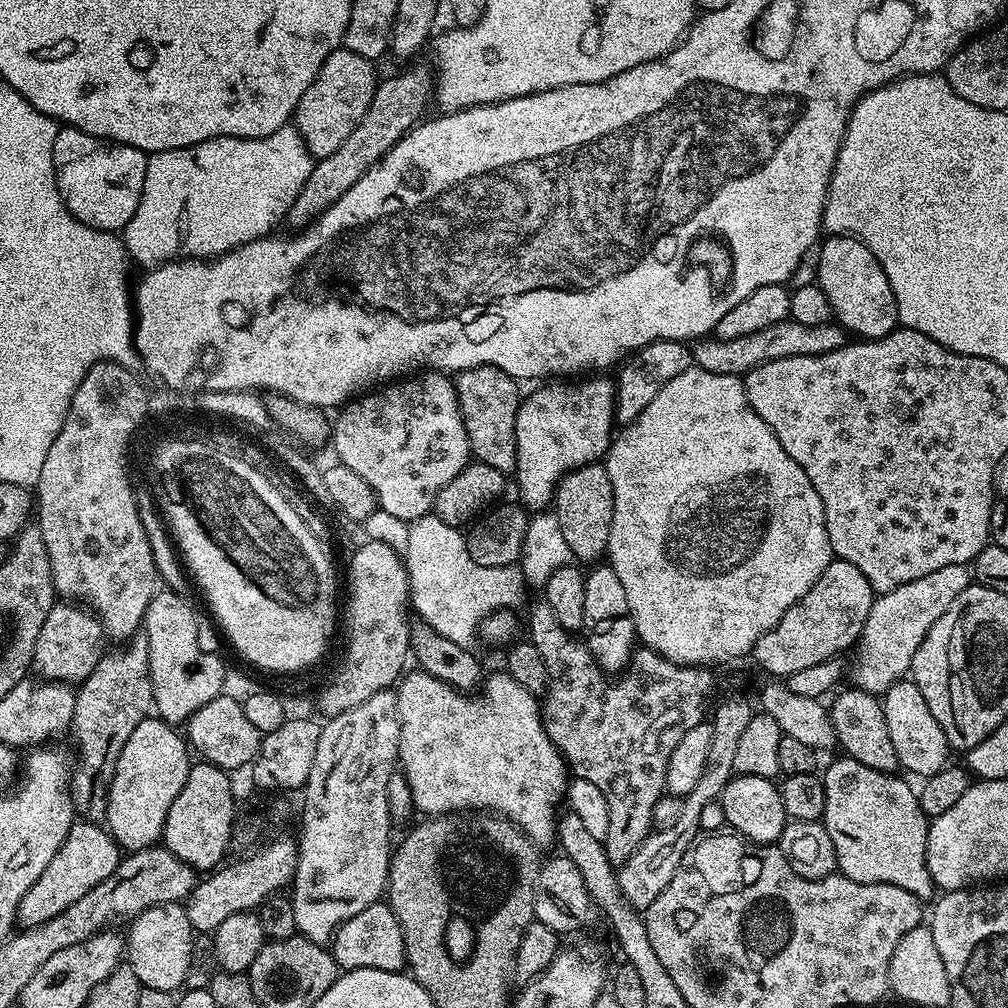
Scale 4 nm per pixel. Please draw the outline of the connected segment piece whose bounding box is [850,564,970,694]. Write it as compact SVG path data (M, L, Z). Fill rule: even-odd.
M959 564L958 566L942 566L942 570L934 570L934 574L926 574L926 578L918 578L918 582L906 582L906 586L898 586L898 590L879 593L873 599L870 614L866 618L858 641L860 657L850 664L850 676L852 672L853 678L856 679L853 680L855 687L861 688L864 692L883 694L888 691L891 684L905 679L909 675L912 659L922 638L926 638L930 626L934 626L934 622L938 622L938 618L942 618L942 614L946 614L950 602L954 602L954 598L962 590L966 590L969 583L969 569L965 565Z

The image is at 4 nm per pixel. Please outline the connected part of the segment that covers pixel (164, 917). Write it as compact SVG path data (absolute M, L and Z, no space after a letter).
M163 904L142 910L131 921L132 929L126 932L126 964L138 974L141 985L154 990L175 993L185 987L184 979L192 968L192 939L194 933L184 904Z

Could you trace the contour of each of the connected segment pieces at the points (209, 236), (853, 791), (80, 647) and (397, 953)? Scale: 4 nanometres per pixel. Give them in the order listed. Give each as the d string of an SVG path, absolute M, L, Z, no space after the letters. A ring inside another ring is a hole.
M285 126L257 140L219 136L185 148L171 148L149 155L146 182L142 182L142 198L134 218L122 229L124 251L145 269L168 264L177 257L215 258L223 252L269 235L279 220L288 215L294 198L310 178L314 158L294 126Z
M841 755L839 759L822 772L826 790L822 823L830 834L830 842L834 842L837 869L846 878L854 878L854 882L902 886L902 890L910 890L921 902L931 901L934 885L926 862L930 820L924 815L917 789L911 788L903 775L870 770L870 766L862 766L862 762L849 756Z
M57 602L50 614L46 614L46 622L42 622L42 630L34 646L32 668L37 677L79 686L91 674L94 666L98 666L100 657L105 655L106 637L103 624L87 607L75 608L72 604L75 603Z
M384 902L366 906L366 910L361 910L360 913L354 914L354 918L342 922L330 941L330 951L336 965L344 972L363 968L404 972L408 962L402 926L398 926L398 918Z

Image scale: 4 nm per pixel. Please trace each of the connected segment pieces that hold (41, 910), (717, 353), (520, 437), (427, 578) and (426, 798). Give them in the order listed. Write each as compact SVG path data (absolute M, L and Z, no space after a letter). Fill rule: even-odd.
M96 822L73 823L58 854L50 858L50 866L46 866L38 882L34 882L30 890L26 890L16 911L17 921L24 928L33 928L35 924L41 924L62 914L62 910L66 910L66 906L74 906L74 902L78 902L82 894L90 894L90 890L94 890L98 882L106 882L106 878L114 874L121 859L122 849L112 839L112 834L107 827Z
M789 318L774 322L774 326L766 326L755 334L745 334L742 338L701 338L692 344L690 349L695 367L710 370L710 374L730 374L743 378L750 370L766 362L774 362L778 358L830 354L830 350L844 347L849 340L849 333L835 322L822 326L805 326L802 322L794 322Z
M596 374L591 378L576 378L573 384L560 384L564 382L552 382L549 388L540 388L537 392L532 392L523 397L520 401L520 409L516 415L516 471L514 473L514 479L516 479L516 488L520 491L520 497L518 497L519 503L528 510L544 510L553 503L553 493L556 490L556 486L564 476L570 474L572 471L578 470L580 467L586 467L588 464L595 464L603 461L608 455L608 447L612 445L614 439L614 431L612 432L612 424L616 420L616 387L617 385L607 380L607 375Z
M427 514L411 521L408 525L407 545L402 553L404 568L408 572L408 591L410 604L421 621L429 624L442 638L450 638L450 642L471 645L471 640L477 639L485 618L491 612L511 609L524 596L526 581L519 567L507 564L501 568L486 566L474 562L470 558L470 550L465 533L459 527L447 525L435 514Z
M419 670L409 671L407 675L399 681L395 689L396 705L398 706L398 719L400 720L400 754L398 757L399 767L404 768L404 776L408 779L408 792L412 795L412 800L416 803L416 808L420 814L427 814L429 817L443 816L445 814L460 814L465 810L491 810L493 813L504 816L517 824L523 832L528 835L538 846L553 843L556 840L556 822L558 811L556 803L565 799L570 783L570 769L564 762L563 756L550 742L550 738L544 729L544 718L542 715L541 701L530 690L525 690L510 678L507 671L499 670L492 677L485 679L482 684L482 691L479 694L465 694L458 688L451 688L446 682L434 678L429 672Z

